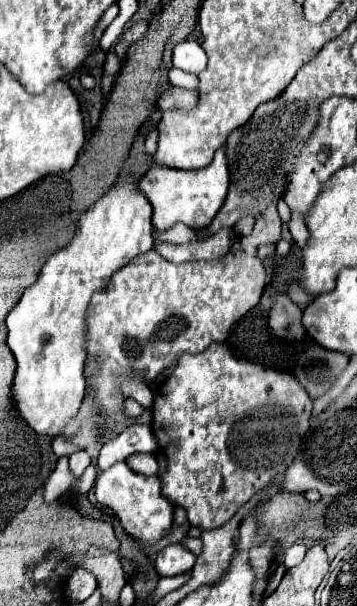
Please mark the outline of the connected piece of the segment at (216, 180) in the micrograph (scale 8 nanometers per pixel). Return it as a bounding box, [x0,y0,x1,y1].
[139,149,229,231]

